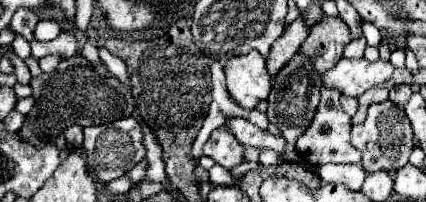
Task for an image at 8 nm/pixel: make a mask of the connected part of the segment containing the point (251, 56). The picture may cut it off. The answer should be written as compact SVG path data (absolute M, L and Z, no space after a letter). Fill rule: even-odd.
M258 51L230 57L224 65L224 73L228 93L242 109L256 109L256 105L264 101L272 89L266 59L262 59Z

